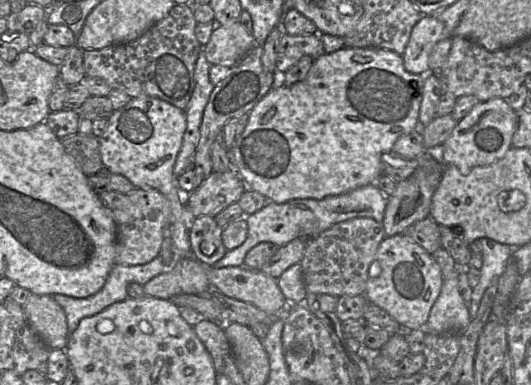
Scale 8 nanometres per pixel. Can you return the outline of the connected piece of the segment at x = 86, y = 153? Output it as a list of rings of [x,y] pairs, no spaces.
[[[76,133],[60,140],[65,151],[73,157],[85,175],[96,175],[105,170],[101,160],[99,138]]]

